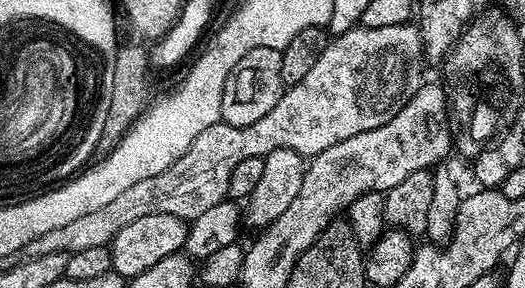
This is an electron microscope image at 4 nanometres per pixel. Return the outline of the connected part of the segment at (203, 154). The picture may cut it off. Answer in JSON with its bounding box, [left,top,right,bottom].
[24,23,424,258]

